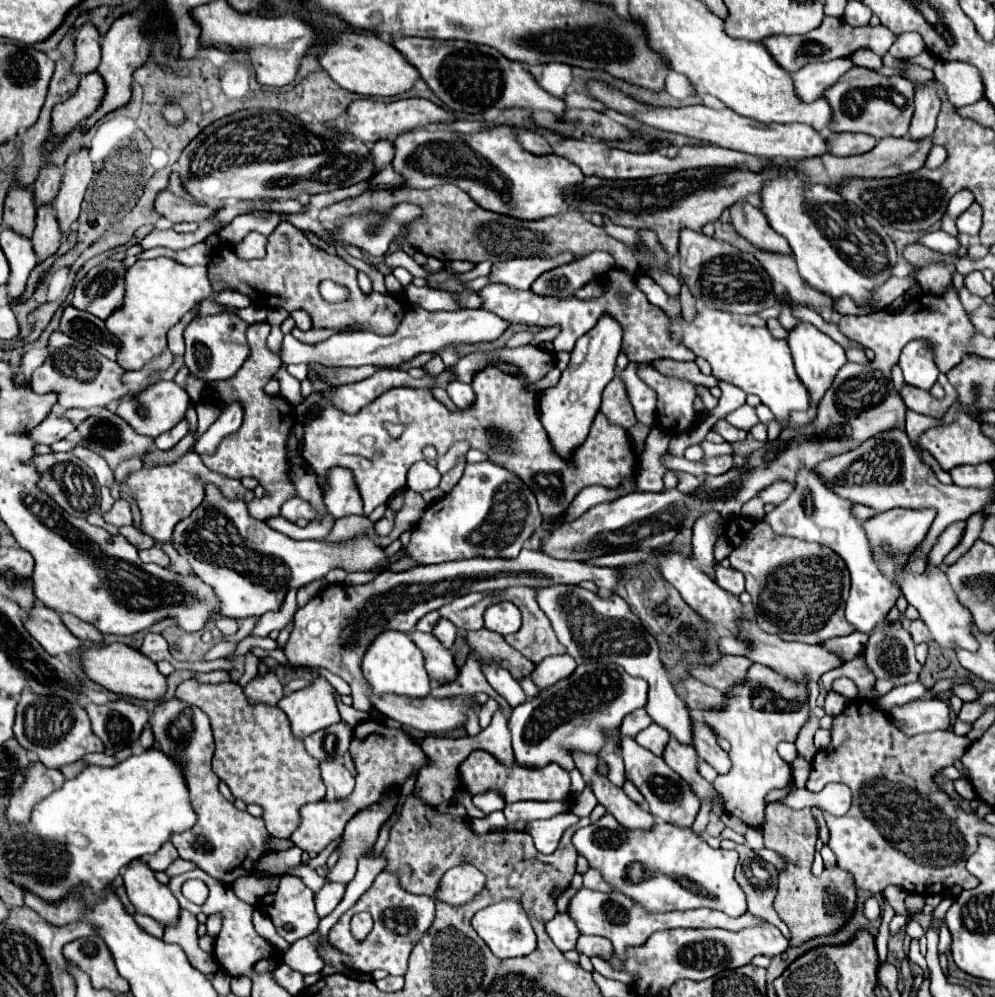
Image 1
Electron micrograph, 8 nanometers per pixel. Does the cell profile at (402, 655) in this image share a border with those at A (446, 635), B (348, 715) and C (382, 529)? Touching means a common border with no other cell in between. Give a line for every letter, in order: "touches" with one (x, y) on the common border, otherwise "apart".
A: apart
B: apart
C: apart

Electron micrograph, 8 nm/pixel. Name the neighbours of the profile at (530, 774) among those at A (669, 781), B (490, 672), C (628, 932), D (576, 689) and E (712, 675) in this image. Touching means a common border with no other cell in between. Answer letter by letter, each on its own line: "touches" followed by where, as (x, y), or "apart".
A: apart
B: apart
C: apart
D: touches (544, 765)
E: apart

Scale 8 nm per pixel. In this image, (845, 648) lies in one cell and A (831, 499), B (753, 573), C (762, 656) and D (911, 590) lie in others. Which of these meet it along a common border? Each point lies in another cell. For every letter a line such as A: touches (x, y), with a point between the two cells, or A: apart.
A: touches (861, 632)
B: touches (835, 636)
C: touches (831, 652)
D: apart

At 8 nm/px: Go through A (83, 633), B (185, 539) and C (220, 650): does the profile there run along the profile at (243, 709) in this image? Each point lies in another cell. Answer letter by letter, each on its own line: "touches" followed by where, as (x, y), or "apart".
A: apart
B: apart
C: apart

